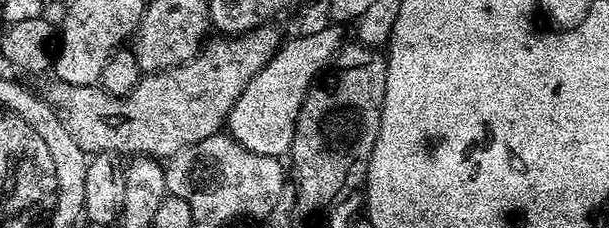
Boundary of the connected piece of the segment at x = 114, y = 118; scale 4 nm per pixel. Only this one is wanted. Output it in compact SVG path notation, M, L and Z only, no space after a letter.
M268 24L244 34L215 36L215 39L212 37L184 66L174 66L156 74L143 74L133 92L129 92L125 98L113 96L98 84L65 84L65 80L54 76L46 79L48 82L41 89L41 97L55 111L65 132L73 136L73 144L77 144L84 155L108 153L166 160L181 152L181 148L197 144L197 140L205 140L224 129L233 104L237 104L237 96L241 96L241 92L249 88L249 80L253 80L253 76L257 76L257 72L261 72L261 68L265 68L265 64L269 64L271 57L279 51L281 37L279 38L277 27L278 25Z

